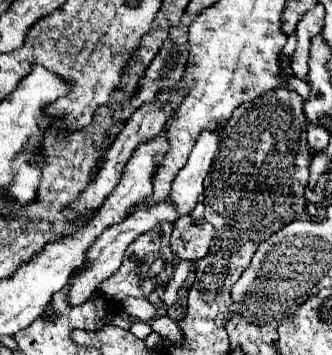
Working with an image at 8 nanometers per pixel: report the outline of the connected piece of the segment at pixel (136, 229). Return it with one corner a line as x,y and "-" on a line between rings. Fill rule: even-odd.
165,200
163,204
157,204
153,208
147,208
147,210
137,210
135,214
131,214
129,218
125,218
123,222
115,224
115,226
109,226
99,238
97,242
89,248
89,252
85,254
85,264
83,268
75,274
75,282
69,286
69,302
71,306
79,306
79,302
87,302
87,298
97,290
97,286
109,278
119,266
121,266
121,260
123,260
123,254
127,250
127,246
143,232
147,232
149,228
153,228
155,224
159,222
175,222
177,220
177,210
171,206
171,200

